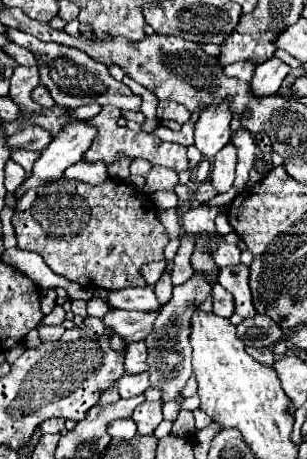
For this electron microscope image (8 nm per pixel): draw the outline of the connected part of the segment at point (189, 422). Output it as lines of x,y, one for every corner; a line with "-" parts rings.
181,410
175,424
173,424
173,430
171,430
171,436
191,436
195,432
195,418
193,418
193,412
189,410

